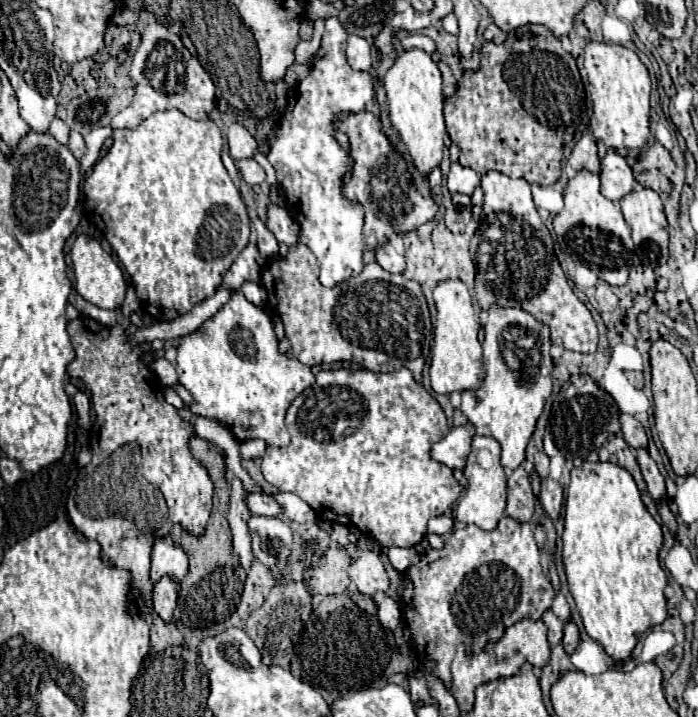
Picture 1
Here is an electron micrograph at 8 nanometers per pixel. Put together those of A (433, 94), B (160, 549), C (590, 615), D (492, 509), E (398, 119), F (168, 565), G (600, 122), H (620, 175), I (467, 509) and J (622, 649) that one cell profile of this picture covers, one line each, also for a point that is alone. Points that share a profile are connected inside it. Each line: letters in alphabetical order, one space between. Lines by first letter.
A E
B F
C J
D I
G
H

